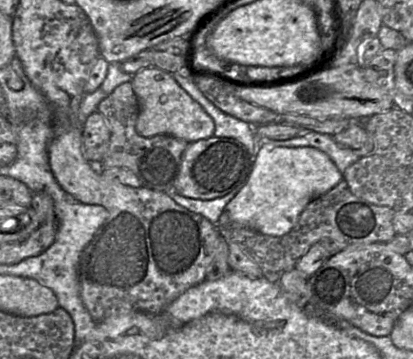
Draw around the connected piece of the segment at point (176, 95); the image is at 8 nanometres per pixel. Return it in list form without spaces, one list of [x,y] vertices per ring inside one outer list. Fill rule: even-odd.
[[[150,66],[132,75],[131,83],[139,104],[136,122],[136,131],[139,135],[143,137],[170,135],[188,143],[213,136],[215,129],[213,119],[180,87],[173,74]]]

